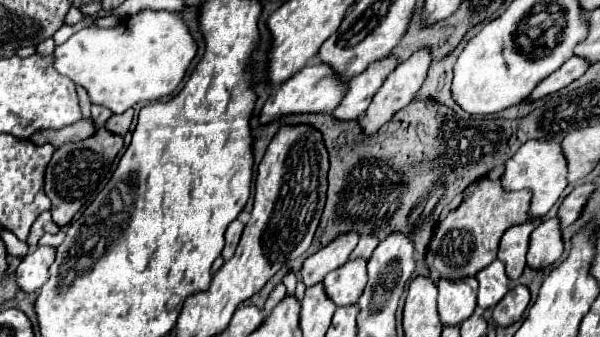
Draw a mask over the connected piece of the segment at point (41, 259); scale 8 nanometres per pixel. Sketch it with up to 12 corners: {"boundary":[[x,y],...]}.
{"boundary":[[54,246],[28,252],[16,270],[20,290],[42,288]]}

